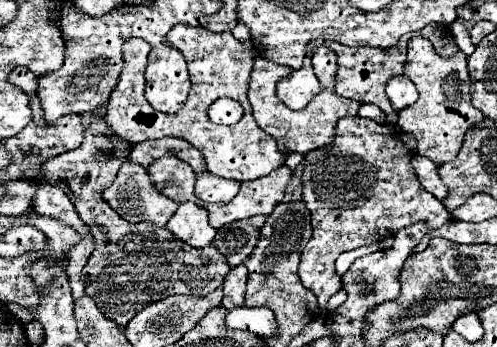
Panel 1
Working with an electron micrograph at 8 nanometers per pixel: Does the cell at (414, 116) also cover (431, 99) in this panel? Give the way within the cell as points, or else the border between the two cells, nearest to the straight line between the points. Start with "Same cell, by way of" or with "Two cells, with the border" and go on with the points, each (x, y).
Same cell, by way of (424, 109)

